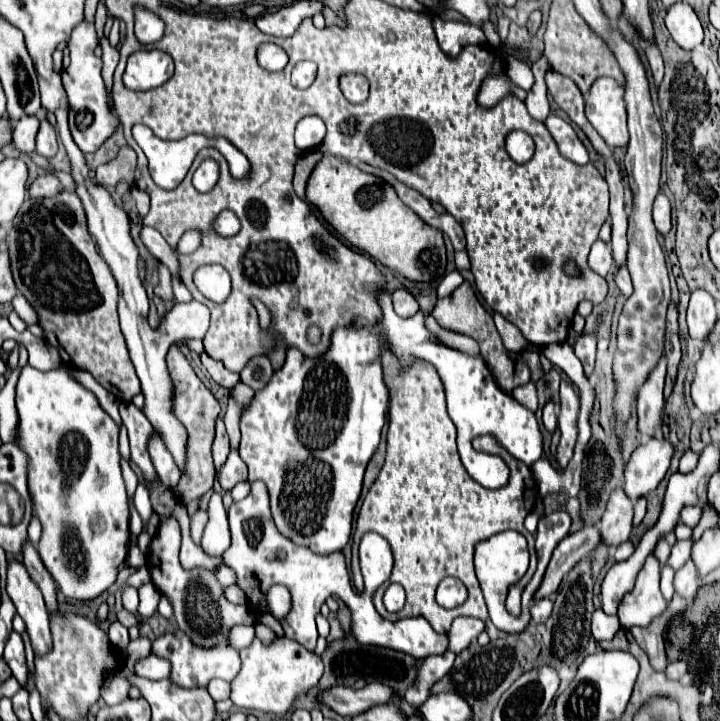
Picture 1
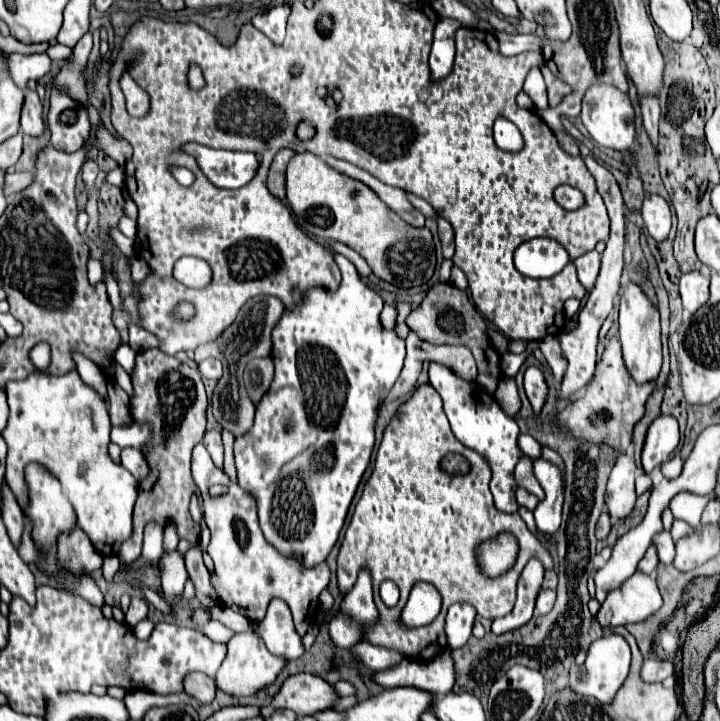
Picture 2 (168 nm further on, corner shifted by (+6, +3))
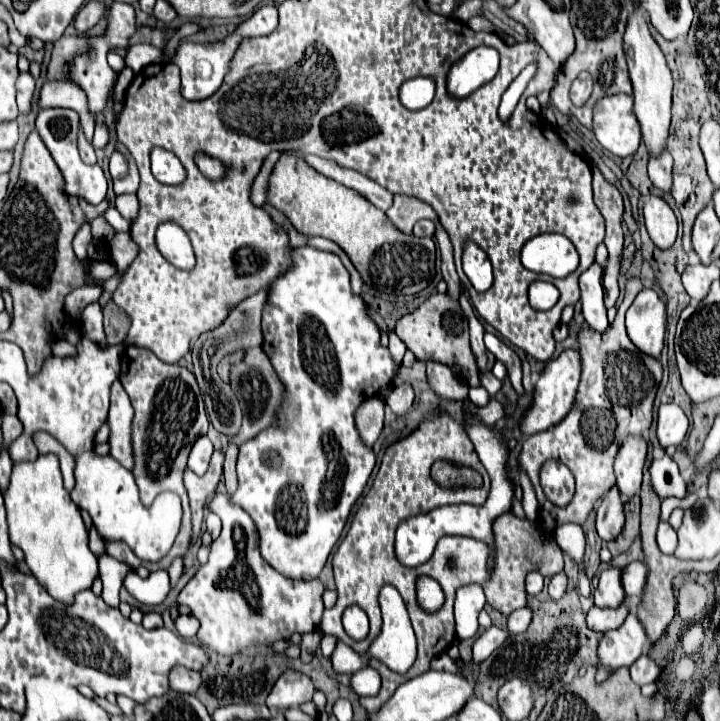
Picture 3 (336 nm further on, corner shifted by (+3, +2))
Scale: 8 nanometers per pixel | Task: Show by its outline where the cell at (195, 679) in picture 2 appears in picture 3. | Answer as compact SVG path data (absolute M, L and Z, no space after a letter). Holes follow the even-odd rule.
M176 667L170 671L170 689L172 691L194 695L196 689L200 689L200 685L202 685L202 677L198 671L184 669L184 667Z

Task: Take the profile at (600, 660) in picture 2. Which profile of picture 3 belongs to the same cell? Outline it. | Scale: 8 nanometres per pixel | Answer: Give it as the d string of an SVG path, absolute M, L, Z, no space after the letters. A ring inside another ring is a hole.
M630 613L618 629L604 633L598 645L596 683L604 683L620 667L630 667L642 655L646 643L648 639L636 613Z

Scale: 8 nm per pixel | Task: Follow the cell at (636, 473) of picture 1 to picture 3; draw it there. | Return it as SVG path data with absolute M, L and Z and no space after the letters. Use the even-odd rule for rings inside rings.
M674 403L660 405L656 435L662 449L680 445L686 437L686 431L688 431L688 417L684 415L684 411Z

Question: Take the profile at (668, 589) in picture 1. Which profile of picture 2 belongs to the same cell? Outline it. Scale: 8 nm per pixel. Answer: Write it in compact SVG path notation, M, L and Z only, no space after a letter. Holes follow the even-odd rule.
M667 530L659 532L655 538L653 538L653 546L657 548L657 556L663 564L671 564L673 562L673 556L675 556L675 544L671 540L671 534Z

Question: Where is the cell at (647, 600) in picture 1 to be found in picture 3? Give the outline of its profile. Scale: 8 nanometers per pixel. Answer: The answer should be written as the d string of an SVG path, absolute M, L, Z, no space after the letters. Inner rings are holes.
M624 599L620 607L616 609L600 609L600 607L592 607L588 611L588 617L586 617L586 623L592 631L612 631L616 629L624 617L628 617L628 613L632 611L632 601L630 599Z

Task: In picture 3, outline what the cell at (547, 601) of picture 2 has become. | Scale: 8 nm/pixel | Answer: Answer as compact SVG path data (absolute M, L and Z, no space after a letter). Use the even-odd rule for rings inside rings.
M558 573L552 577L552 581L548 585L548 593L550 593L550 599L554 599L554 601L562 599L562 595L566 593L566 575L564 573Z

